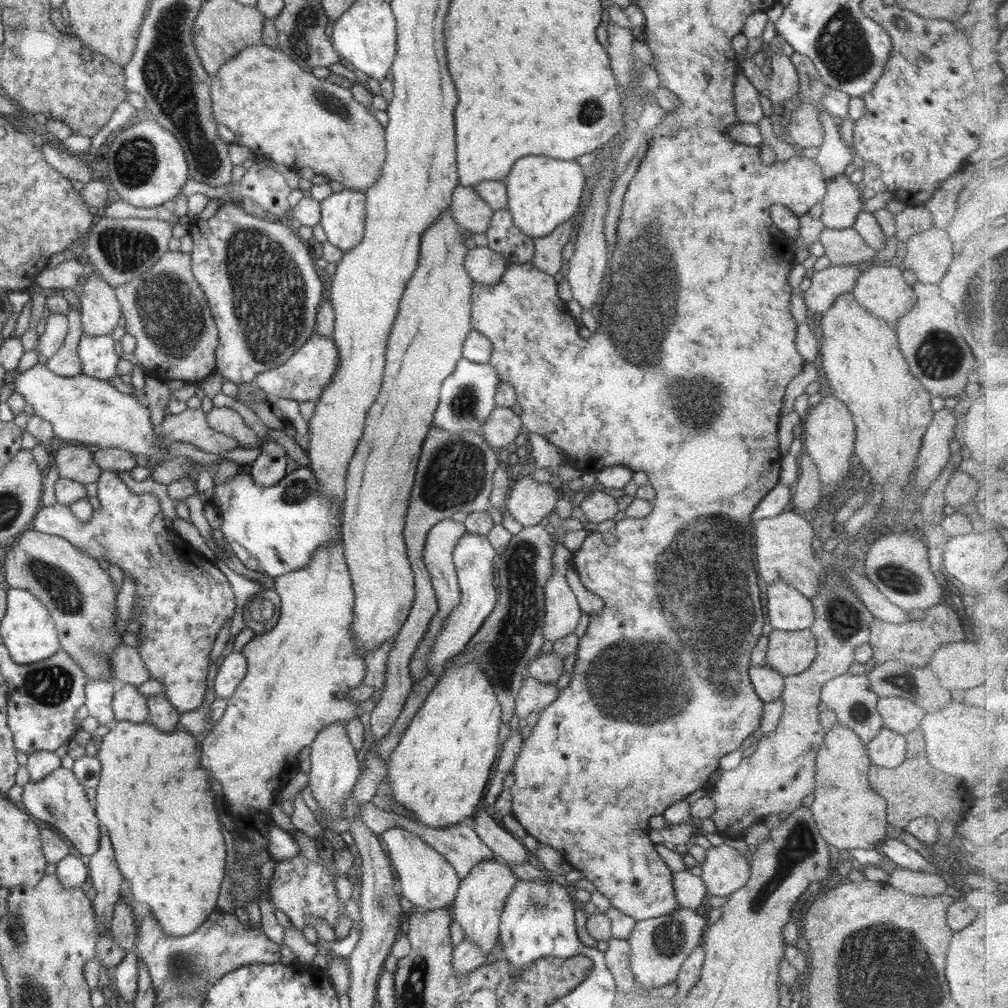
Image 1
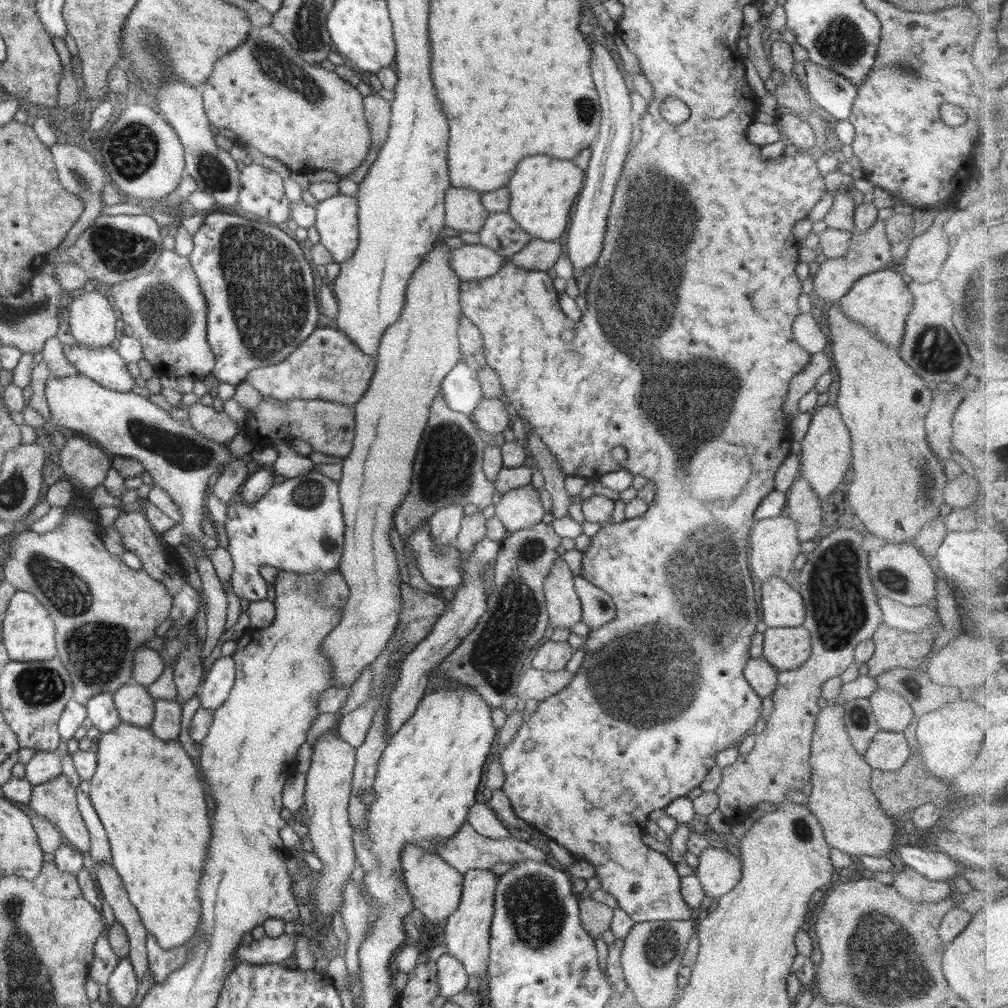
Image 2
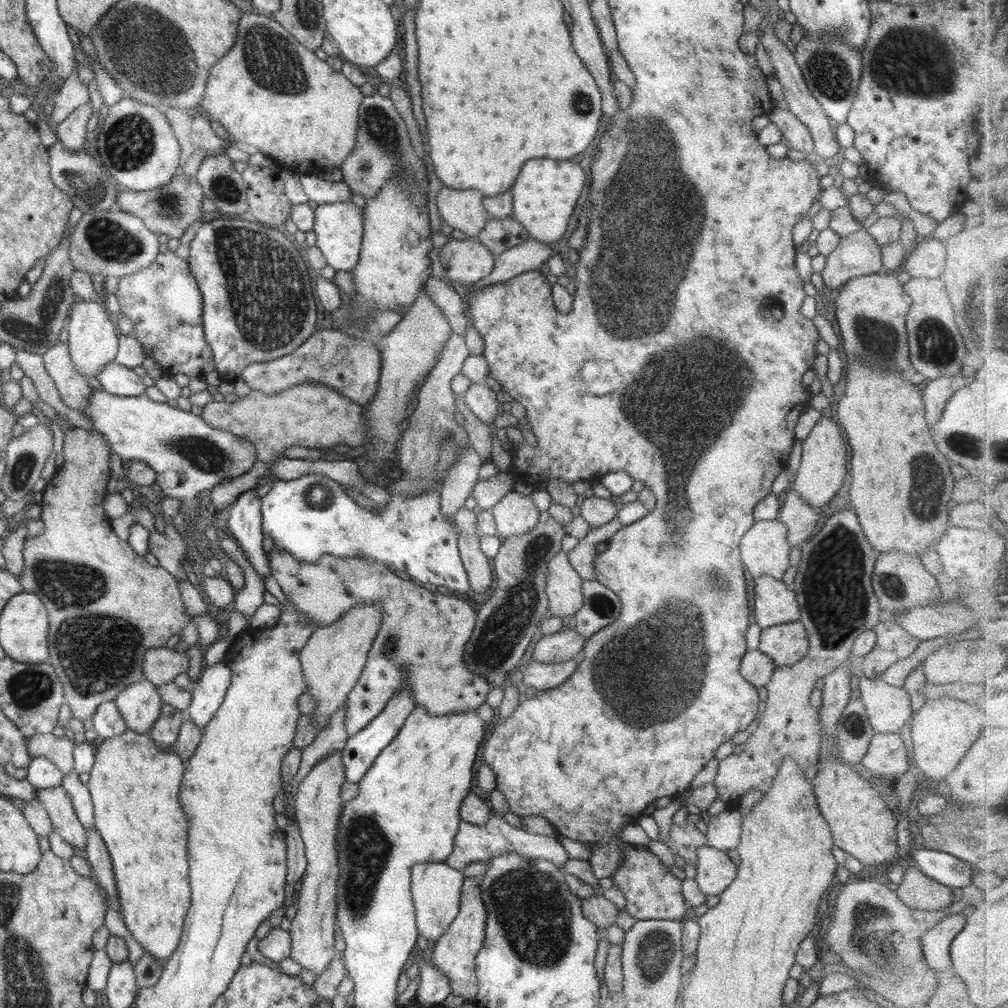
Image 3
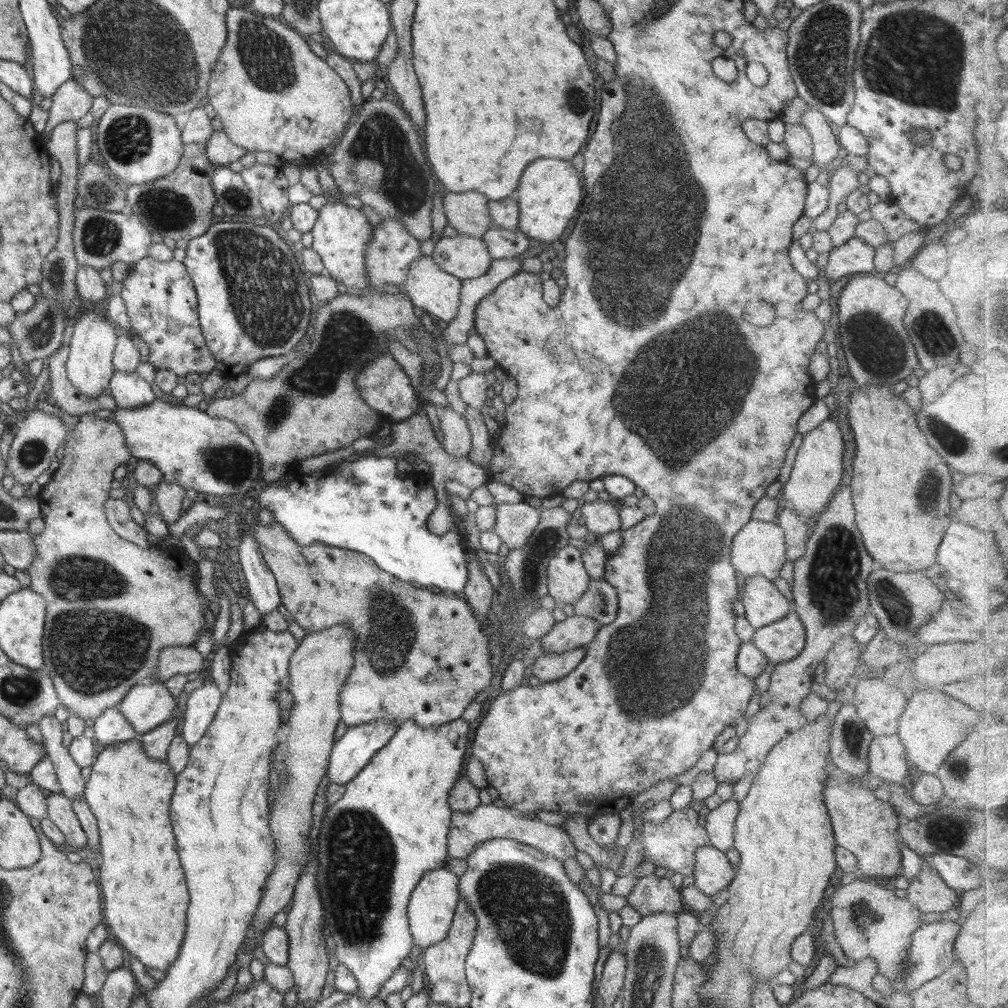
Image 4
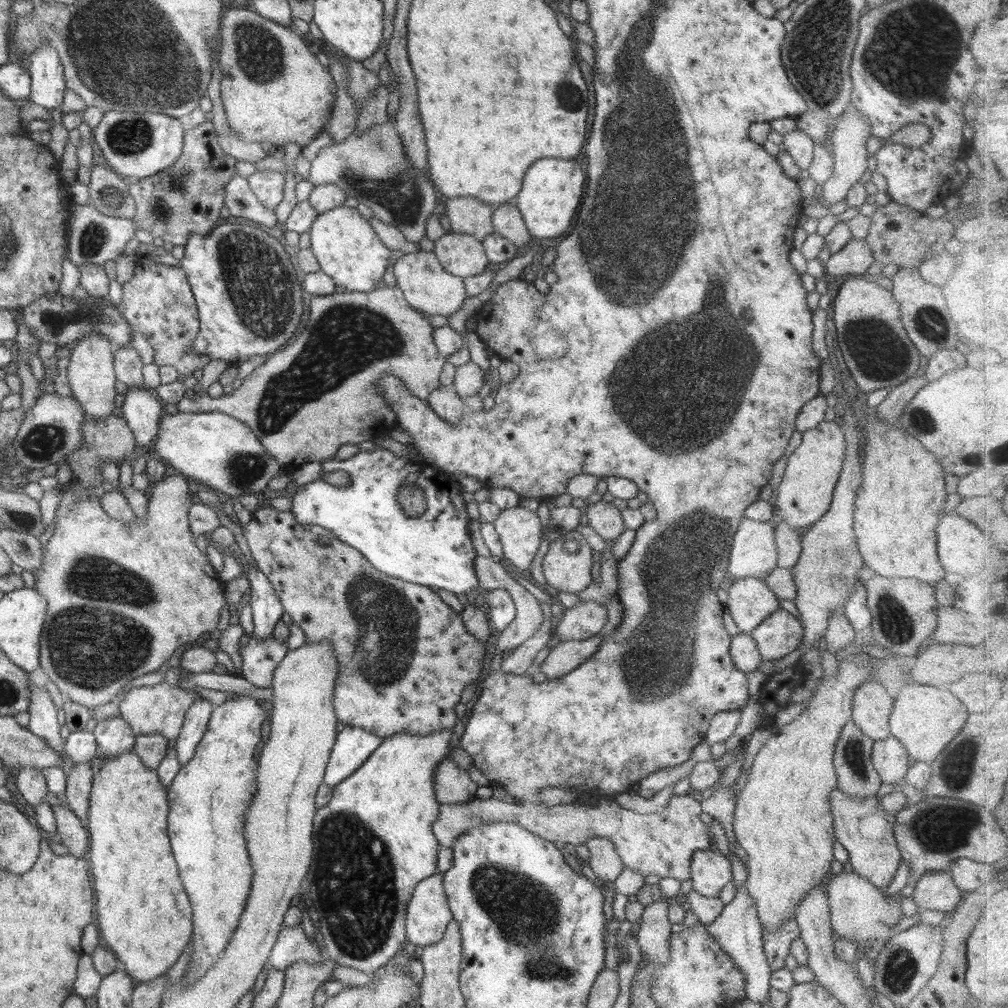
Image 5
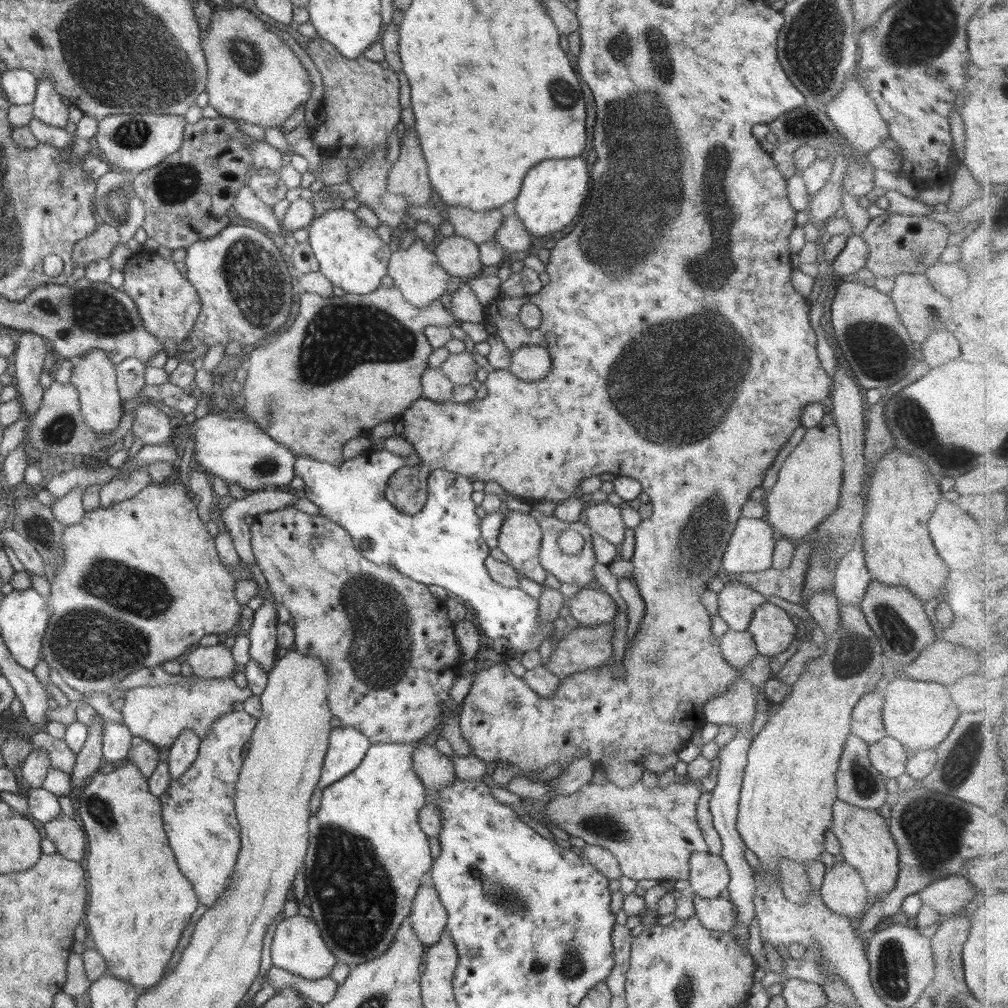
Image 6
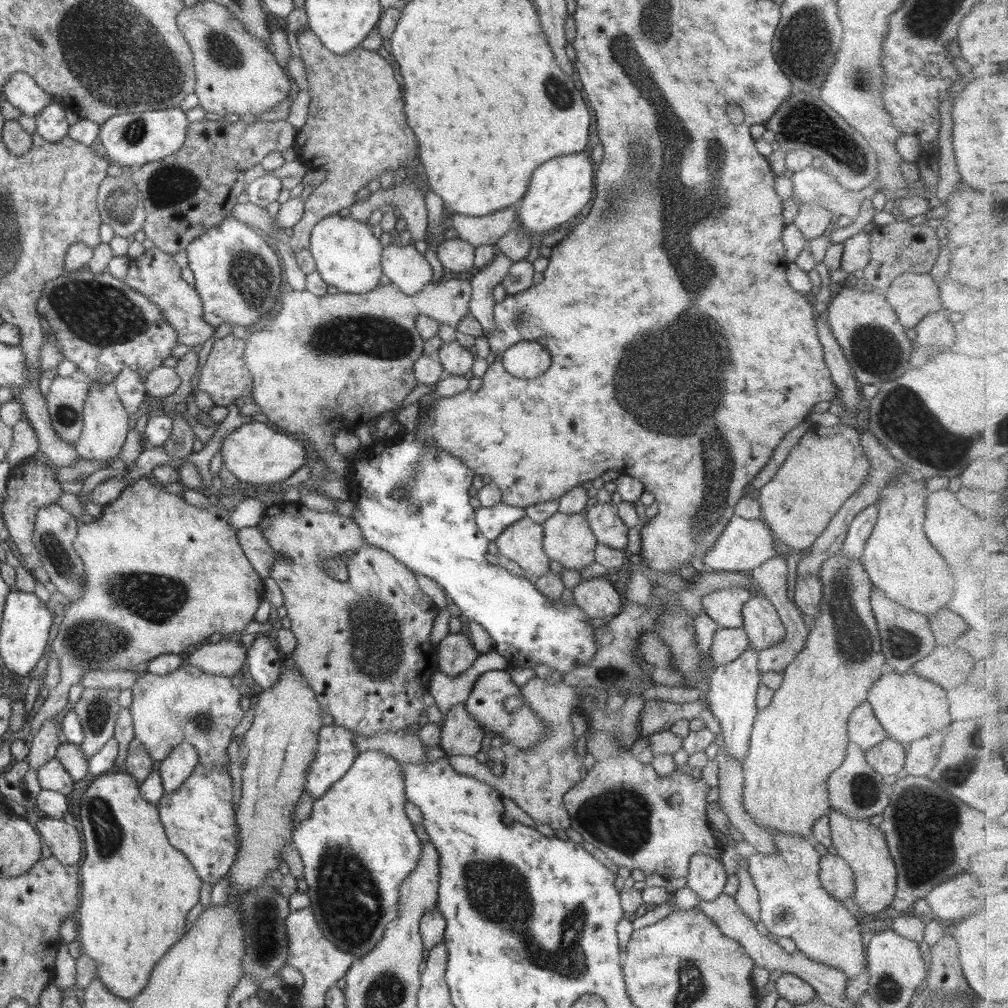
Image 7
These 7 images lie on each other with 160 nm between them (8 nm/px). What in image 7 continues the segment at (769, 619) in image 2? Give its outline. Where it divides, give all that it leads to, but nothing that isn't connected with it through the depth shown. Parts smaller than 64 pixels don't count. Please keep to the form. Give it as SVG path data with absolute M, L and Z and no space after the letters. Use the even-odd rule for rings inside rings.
M741 587L717 589L701 597L702 608L719 627L743 628L742 607L750 593Z

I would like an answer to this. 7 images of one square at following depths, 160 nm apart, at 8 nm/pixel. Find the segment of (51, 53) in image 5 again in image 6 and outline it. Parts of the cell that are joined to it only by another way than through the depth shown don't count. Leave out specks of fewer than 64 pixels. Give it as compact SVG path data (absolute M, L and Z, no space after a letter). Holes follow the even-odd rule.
M48 77L37 78L36 100L33 103L33 116L38 120L58 128L68 124L69 108L64 104L64 98L56 94L54 81Z

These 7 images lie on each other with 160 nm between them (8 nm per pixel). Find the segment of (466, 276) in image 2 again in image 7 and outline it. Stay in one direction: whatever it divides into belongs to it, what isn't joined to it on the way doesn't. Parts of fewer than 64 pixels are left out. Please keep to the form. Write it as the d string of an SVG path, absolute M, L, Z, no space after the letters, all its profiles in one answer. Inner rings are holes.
M458 238L445 240L437 248L437 257L446 270L451 270L452 273L466 273L474 267L475 247L468 241Z

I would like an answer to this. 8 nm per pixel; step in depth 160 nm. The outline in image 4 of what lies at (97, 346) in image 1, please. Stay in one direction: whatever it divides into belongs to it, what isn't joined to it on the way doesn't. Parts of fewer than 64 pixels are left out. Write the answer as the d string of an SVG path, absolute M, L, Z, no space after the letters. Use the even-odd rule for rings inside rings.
M115 370L109 380L109 388L120 409L140 408L156 399L150 383L136 372L125 373Z

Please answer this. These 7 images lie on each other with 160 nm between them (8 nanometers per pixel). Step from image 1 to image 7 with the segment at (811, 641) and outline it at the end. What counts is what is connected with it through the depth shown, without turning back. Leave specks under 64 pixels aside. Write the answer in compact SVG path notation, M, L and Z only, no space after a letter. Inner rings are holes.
M762 594L750 597L742 607L743 629L755 650L776 646L784 640L786 627L774 605Z

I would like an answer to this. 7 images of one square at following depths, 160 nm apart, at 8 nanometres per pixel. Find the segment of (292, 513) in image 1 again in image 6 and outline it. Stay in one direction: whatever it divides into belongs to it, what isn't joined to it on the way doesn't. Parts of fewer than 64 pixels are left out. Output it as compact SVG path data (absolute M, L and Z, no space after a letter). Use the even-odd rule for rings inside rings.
M385 449L358 455L352 459L346 459L342 466L332 466L326 462L316 461L310 457L295 458L295 475L304 482L300 492L314 505L320 507L320 515L343 526L352 537L356 550L371 560L374 564L387 564L393 566L396 571L403 573L408 578L424 584L428 588L440 586L446 589L452 596L460 596L466 606L469 607L471 616L475 616L482 632L488 638L507 638L510 649L518 652L538 650L540 644L548 638L551 642L556 638L552 631L552 621L539 618L539 601L532 598L520 588L507 588L498 585L485 567L485 558L490 554L491 548L484 542L481 535L481 519L475 512L475 504L471 500L474 491L472 481L466 476L449 472L433 471L427 478L423 478L427 488L427 500L424 508L414 514L400 513L384 496L387 483L391 476L400 468L415 466L415 458L400 457Z

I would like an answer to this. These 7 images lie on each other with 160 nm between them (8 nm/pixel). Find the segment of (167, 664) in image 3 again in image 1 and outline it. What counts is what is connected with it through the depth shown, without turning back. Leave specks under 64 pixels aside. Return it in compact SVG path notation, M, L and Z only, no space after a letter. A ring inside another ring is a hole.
M129 645L117 646L113 650L109 665L111 672L113 672L113 678L120 680L120 682L136 686L150 679L141 655L136 648Z

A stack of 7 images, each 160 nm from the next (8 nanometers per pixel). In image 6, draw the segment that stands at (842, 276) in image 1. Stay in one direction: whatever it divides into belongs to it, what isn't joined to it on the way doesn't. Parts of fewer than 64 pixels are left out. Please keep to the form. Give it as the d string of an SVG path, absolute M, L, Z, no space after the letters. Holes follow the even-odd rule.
M852 235L846 241L840 254L831 262L836 276L857 273L866 266L869 248L860 235Z

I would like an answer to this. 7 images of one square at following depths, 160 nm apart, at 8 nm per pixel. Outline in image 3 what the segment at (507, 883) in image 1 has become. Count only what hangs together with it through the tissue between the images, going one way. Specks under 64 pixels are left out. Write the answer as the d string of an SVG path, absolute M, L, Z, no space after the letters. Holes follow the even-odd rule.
M464 877L462 896L459 904L459 913L450 924L447 932L436 941L431 963L440 969L448 978L452 996L459 996L464 1000L474 1001L478 993L477 971L474 968L474 959L482 948L485 938L486 909L480 894L480 878Z

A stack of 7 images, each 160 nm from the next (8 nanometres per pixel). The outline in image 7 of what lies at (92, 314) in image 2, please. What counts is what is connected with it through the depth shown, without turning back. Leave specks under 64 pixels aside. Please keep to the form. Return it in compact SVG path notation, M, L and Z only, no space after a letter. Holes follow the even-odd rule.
M90 380L91 387L83 404L83 429L80 439L75 443L77 454L81 459L98 460L102 468L113 465L120 456L128 431L130 418L123 407L113 383L100 383Z

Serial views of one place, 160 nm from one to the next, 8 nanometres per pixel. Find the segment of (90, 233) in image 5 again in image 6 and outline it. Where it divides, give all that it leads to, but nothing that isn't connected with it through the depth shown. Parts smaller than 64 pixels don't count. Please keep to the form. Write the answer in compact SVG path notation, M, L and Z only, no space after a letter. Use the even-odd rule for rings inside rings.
M106 223L97 225L94 233L76 242L71 256L74 265L85 268L96 260L108 259L119 241L117 228Z

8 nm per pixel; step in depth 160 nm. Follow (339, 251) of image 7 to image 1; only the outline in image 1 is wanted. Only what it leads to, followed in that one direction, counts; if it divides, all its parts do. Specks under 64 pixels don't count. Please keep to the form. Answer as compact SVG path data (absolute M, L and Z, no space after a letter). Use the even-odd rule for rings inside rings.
M343 189L333 192L328 198L320 201L321 219L319 225L326 233L327 242L342 252L354 249L365 233L366 195L362 191Z

